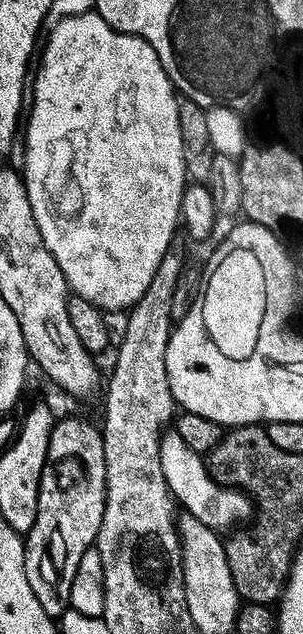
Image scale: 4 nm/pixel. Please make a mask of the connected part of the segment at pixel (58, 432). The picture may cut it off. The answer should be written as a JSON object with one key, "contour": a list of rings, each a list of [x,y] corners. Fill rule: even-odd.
{"contour":[[[69,416],[66,420],[58,419],[51,430],[51,442],[47,446],[47,462],[43,466],[43,474],[39,482],[38,513],[35,514],[34,525],[24,537],[25,573],[39,606],[48,616],[60,618],[70,611],[71,581],[75,579],[75,570],[83,554],[97,543],[99,526],[103,522],[105,509],[105,483],[107,470],[103,458],[102,429],[89,420],[80,420],[77,416]]]}

